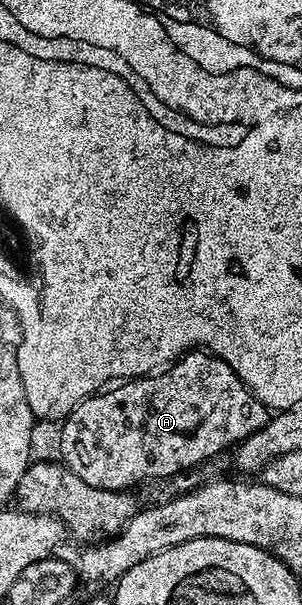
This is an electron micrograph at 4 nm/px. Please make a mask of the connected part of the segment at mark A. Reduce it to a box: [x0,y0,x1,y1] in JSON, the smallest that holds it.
[61,349,267,491]

